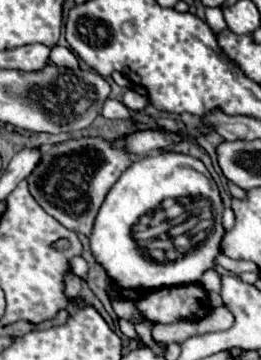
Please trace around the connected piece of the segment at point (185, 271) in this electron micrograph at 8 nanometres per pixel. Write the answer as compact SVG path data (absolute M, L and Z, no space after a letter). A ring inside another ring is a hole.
M157 152L133 162L113 184L113 188L109 190L109 194L105 196L97 212L97 218L89 236L89 248L95 256L95 262L103 266L109 280L113 280L121 288L159 290L159 288L171 288L181 284L197 284L203 272L213 266L215 256L219 254L219 242L225 232L221 226L222 212L223 202L221 202L219 190L201 160L185 154L177 154L177 152ZM197 194L205 196L211 202L213 219L217 222L213 236L207 238L207 242L203 242L199 248L189 250L181 260L175 260L175 262L159 264L159 262L153 262L151 258L145 258L131 236L131 228L135 226L135 222L143 214L159 208L165 198L177 200L183 196L197 196Z

